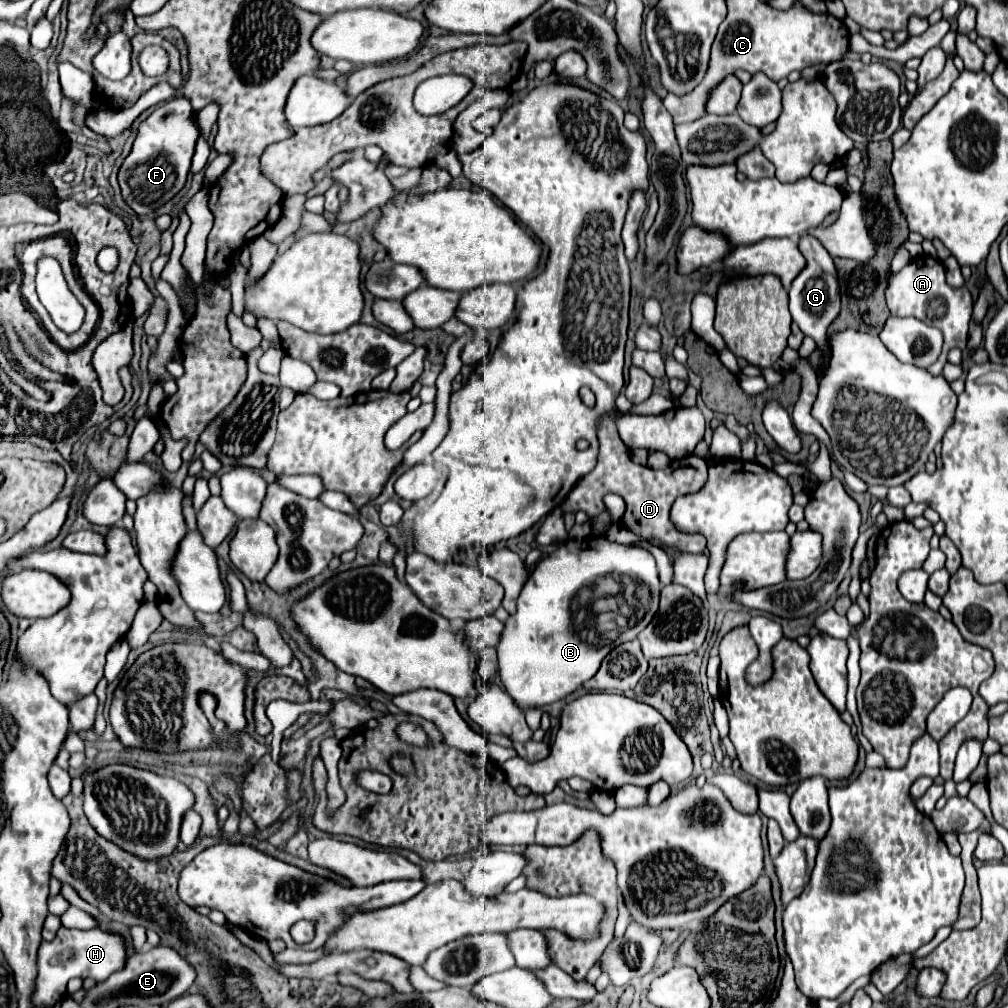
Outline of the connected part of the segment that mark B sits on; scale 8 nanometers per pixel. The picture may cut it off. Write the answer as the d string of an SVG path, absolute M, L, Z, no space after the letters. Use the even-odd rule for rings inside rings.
M604 536L561 542L552 554L534 566L524 590L520 590L516 614L510 614L504 622L504 634L500 634L498 642L498 666L506 692L524 710L538 708L572 694L596 674L600 662L614 646L634 640L638 632L648 626L659 609L661 589L654 556L642 546L616 544Z

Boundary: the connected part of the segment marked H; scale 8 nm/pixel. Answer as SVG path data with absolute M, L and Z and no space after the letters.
M58 928L52 942L42 942L38 950L38 978L34 990L36 1006L54 1006L66 994L66 984L70 978L94 978L96 982L106 980L110 974L124 968L126 946L120 934L102 932L100 928L90 930L70 930Z

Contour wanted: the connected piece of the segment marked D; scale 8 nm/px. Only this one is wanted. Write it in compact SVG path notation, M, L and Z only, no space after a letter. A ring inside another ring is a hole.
M653 394L646 402L632 406L626 413L616 410L616 412L604 414L600 424L596 426L598 444L600 444L598 462L584 478L580 478L576 482L576 486L564 498L562 510L564 512L584 510L588 516L596 516L604 508L602 498L608 492L614 492L614 494L622 496L626 502L624 524L630 532L634 532L638 536L646 536L646 538L658 538L672 550L702 554L706 548L706 538L702 534L684 534L684 532L676 530L676 526L672 526L672 522L670 522L670 508L678 496L692 494L692 492L698 492L704 488L704 482L708 480L706 460L702 460L698 456L688 456L682 460L674 460L672 466L664 468L664 470L652 470L648 466L638 466L630 460L630 452L624 446L624 442L618 438L618 432L616 432L616 418L622 414L657 415L672 407L673 403L669 398Z

